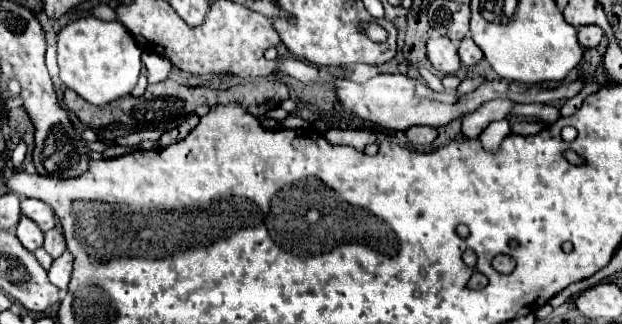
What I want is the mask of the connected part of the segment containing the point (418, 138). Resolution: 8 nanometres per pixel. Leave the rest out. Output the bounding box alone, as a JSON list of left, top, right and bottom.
[405,126,437,144]

